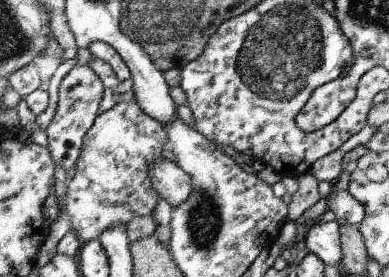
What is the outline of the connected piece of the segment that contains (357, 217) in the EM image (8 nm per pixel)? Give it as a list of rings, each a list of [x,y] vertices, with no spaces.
[[[333,188],[325,197],[327,202],[327,211],[335,214],[335,222],[341,224],[359,225],[365,218],[365,208],[346,190]]]

